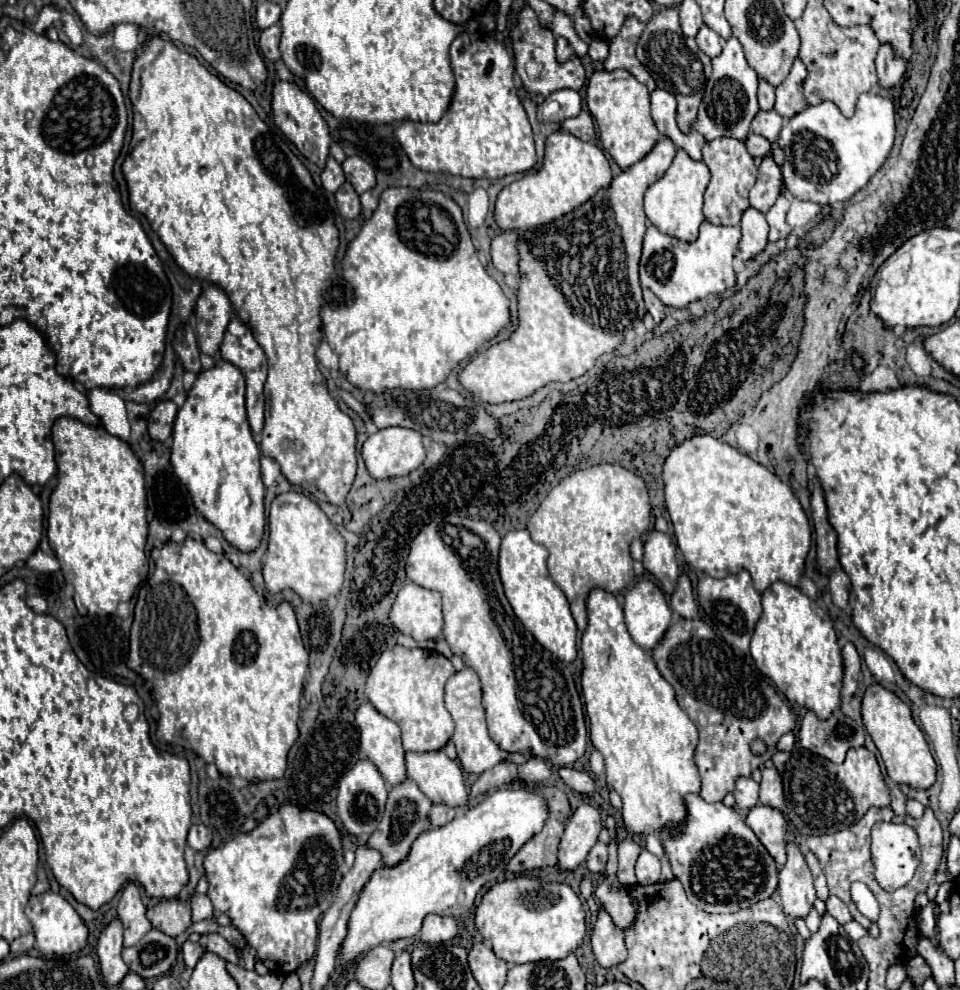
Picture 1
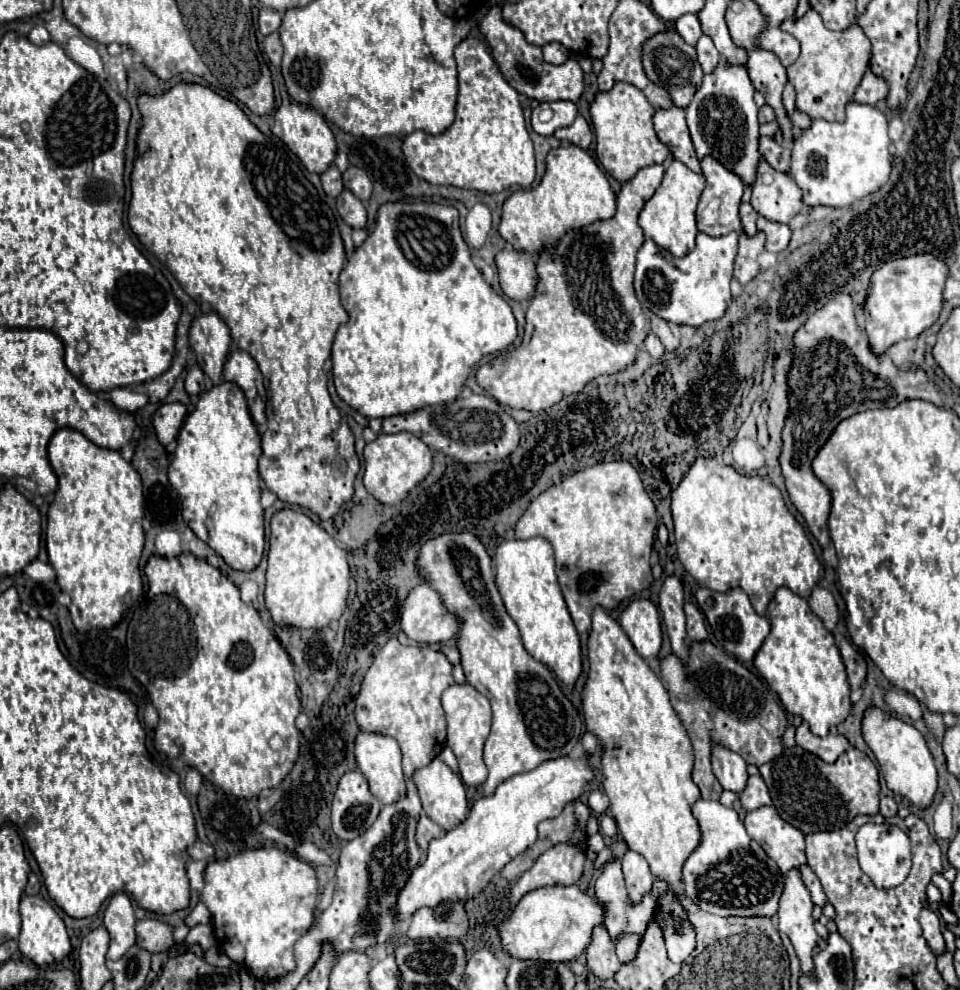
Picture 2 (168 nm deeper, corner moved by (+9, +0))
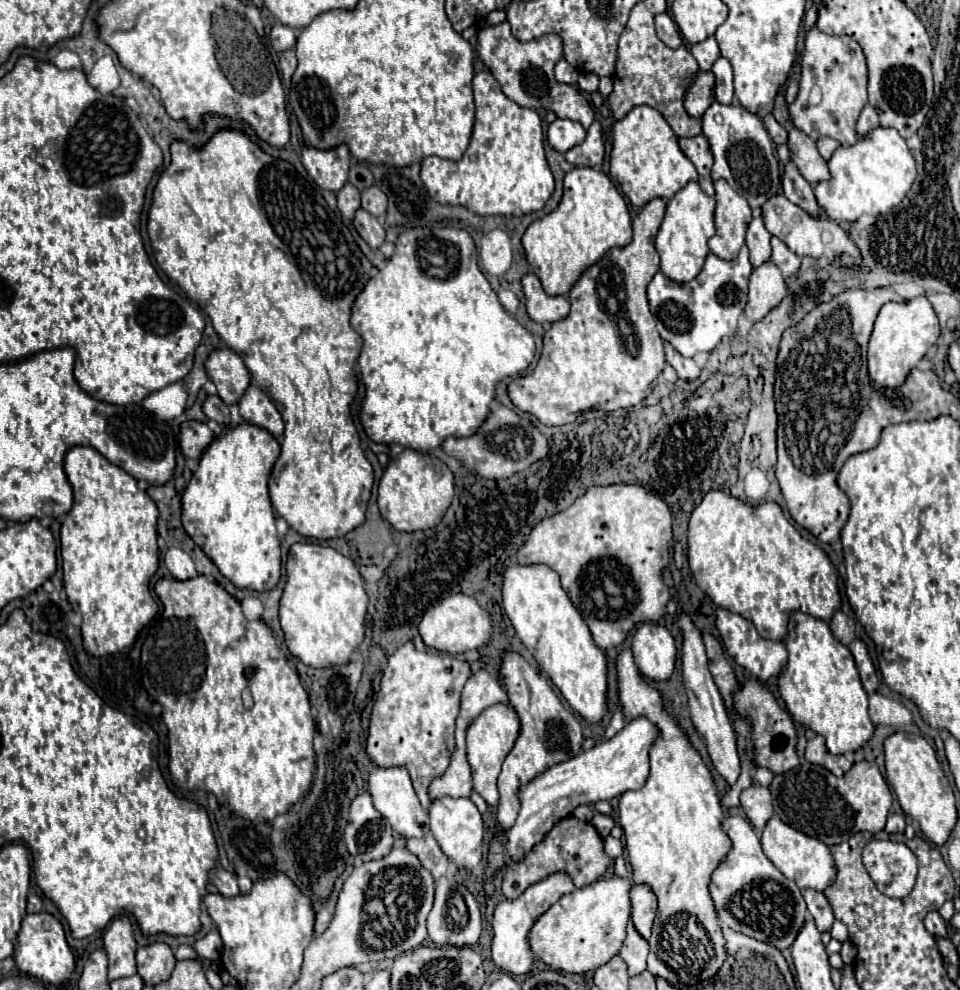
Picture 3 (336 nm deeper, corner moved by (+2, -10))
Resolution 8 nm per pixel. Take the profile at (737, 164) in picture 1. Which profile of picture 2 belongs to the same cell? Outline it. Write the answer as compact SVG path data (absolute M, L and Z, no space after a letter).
M703 158L701 170L707 180L707 186L699 198L697 206L697 228L699 232L705 232L709 236L723 236L729 232L741 230L741 218L739 218L739 204L743 196L743 180L737 174L731 174L721 162L715 162L715 158Z

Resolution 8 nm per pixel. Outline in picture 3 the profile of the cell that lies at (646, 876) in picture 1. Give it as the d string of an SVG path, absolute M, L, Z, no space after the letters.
M632 886L632 924L642 938L650 938L652 922L656 916L656 896L648 886Z

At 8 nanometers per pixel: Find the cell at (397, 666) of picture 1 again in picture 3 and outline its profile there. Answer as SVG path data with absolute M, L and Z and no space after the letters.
M412 640L388 658L382 676L382 686L370 718L366 752L380 768L404 766L426 812L432 804L428 786L446 772L456 750L454 728L460 710L460 694L470 676L470 662L442 652L420 652L414 648Z

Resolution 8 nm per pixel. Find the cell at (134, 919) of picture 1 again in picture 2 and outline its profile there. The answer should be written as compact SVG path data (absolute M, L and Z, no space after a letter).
M117 892L111 896L111 900L105 908L105 914L103 914L103 922L111 934L107 958L117 960L135 944L135 938L137 938L135 936L137 918L133 914L131 900L125 892Z

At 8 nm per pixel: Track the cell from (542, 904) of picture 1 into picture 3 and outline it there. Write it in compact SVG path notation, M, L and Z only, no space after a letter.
M612 876L562 896L530 930L532 952L554 970L572 974L586 974L610 962L610 958L620 954L626 938L632 910L630 888L632 882L628 878Z

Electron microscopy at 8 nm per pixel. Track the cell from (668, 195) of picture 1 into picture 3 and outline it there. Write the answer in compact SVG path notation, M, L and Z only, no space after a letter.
M688 182L666 204L666 216L656 236L656 250L660 254L660 272L674 282L690 282L702 270L708 256L708 240L714 236L714 208L716 200L706 196L698 182Z

